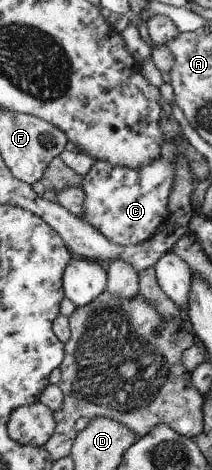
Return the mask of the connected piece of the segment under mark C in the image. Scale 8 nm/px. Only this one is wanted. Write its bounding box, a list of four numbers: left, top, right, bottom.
[79,157,173,245]

